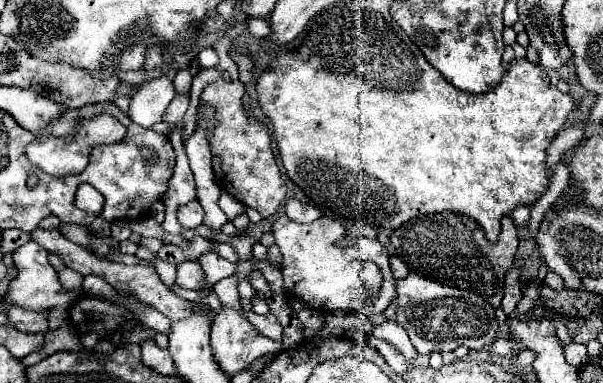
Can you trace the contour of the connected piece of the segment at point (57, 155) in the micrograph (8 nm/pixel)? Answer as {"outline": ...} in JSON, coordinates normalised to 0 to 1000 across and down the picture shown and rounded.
{"outline":[[[163,298],[153,308],[139,308],[133,313],[133,334],[126,339],[123,355],[113,360],[66,360],[56,366],[43,381],[43,407],[50,413],[50,423],[56,423],[56,433],[63,433],[66,444],[73,444],[76,454],[90,454],[90,460],[109,460],[109,454],[129,454],[146,433],[146,413],[149,413],[149,392],[163,376],[189,376],[199,371],[209,355],[209,334],[182,298]]]}

